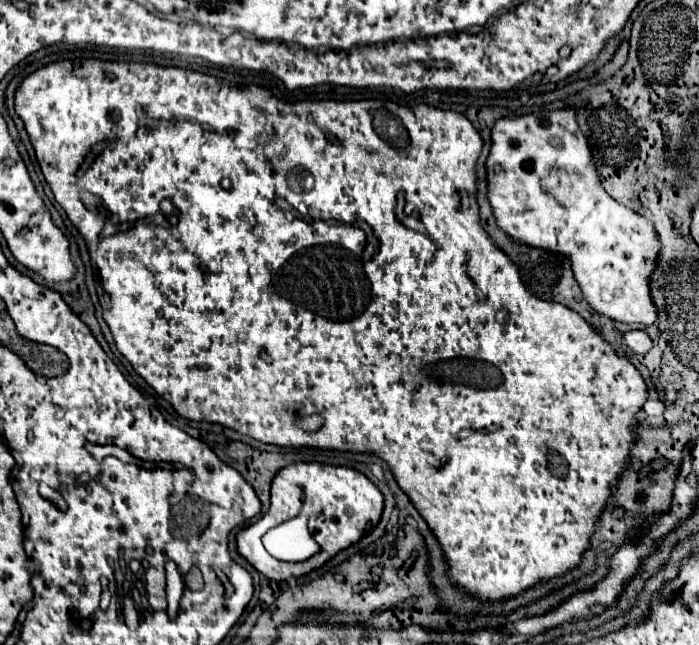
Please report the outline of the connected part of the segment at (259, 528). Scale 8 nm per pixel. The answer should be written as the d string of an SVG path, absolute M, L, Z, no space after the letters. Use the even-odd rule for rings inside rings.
M295 462L279 470L277 476L273 478L271 508L263 518L255 522L255 526L247 526L237 534L237 550L243 558L247 558L249 564L253 564L263 576L271 580L281 582L291 576L297 578L323 566L337 552L345 550L347 546L355 544L365 534L369 534L381 520L383 504L385 500L379 488L365 474L349 466L331 466L321 462ZM299 514L305 514L309 518L309 530L321 550L303 562L283 562L273 558L265 550L261 538L267 534L267 530L275 528L279 522L291 520Z

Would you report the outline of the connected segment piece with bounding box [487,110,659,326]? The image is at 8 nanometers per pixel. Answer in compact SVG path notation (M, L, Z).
M545 110L539 114L501 118L495 122L491 138L493 146L487 158L487 190L499 228L517 242L565 254L573 264L573 274L579 280L583 296L595 312L617 322L651 326L655 322L655 312L653 300L649 300L649 272L653 270L659 252L655 228L631 208L617 204L601 188L589 144L575 122L575 112Z

